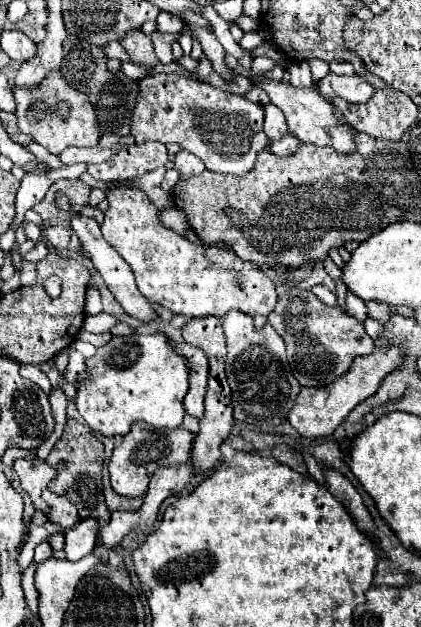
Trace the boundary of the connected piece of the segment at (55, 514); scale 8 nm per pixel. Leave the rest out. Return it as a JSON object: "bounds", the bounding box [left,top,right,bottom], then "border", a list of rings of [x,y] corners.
{"bounds":[42,490,78,530],"border":[[[44,490],[42,498],[50,506],[50,512],[48,512],[48,520],[50,522],[54,522],[54,524],[58,524],[58,526],[62,526],[66,530],[72,528],[78,522],[78,510],[66,498],[54,496],[50,490]]]}

